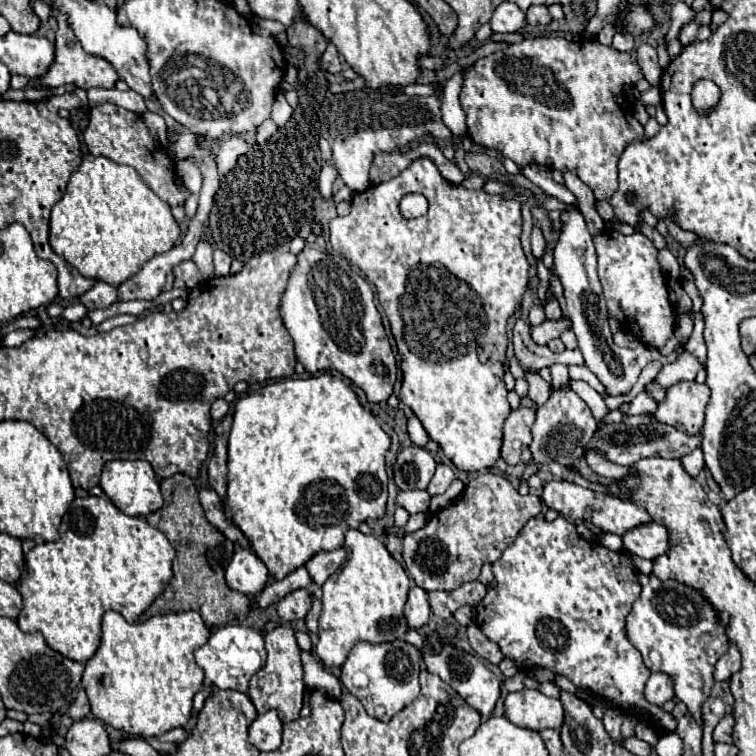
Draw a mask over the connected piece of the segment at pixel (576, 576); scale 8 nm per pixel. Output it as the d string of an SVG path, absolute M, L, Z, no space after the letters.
M538 515L524 525L516 541L496 563L492 563L492 573L494 581L488 585L484 599L476 607L474 623L500 647L506 659L514 661L522 671L548 669L554 675L564 675L578 689L588 689L604 697L612 709L628 711L640 707L644 713L654 715L654 725L660 733L674 733L676 719L672 713L666 715L662 707L644 699L644 681L650 677L650 669L626 635L626 615L640 595L638 571L630 553L610 551L600 543L582 539L574 523L566 521L562 515L554 521L546 521Z

